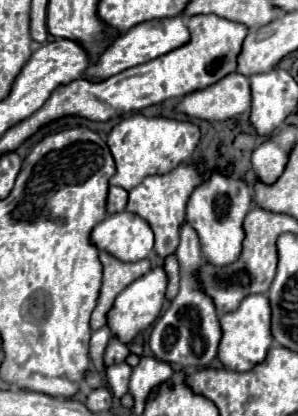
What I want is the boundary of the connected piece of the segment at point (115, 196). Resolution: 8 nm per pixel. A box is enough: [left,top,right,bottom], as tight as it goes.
[107,186,127,214]

